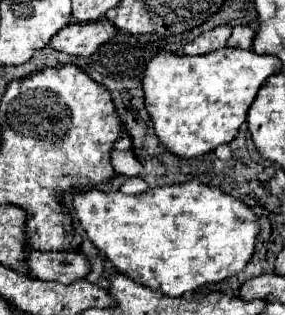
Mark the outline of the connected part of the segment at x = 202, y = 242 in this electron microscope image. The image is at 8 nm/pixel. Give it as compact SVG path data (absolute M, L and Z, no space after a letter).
M198 180L148 188L136 196L122 192L86 190L82 194L74 194L72 206L90 242L116 266L116 270L132 276L134 282L146 284L148 288L154 288L166 296L182 296L184 292L198 290L206 284L238 274L250 260L256 234L260 232L254 212L242 200L224 194L220 188L200 184Z

